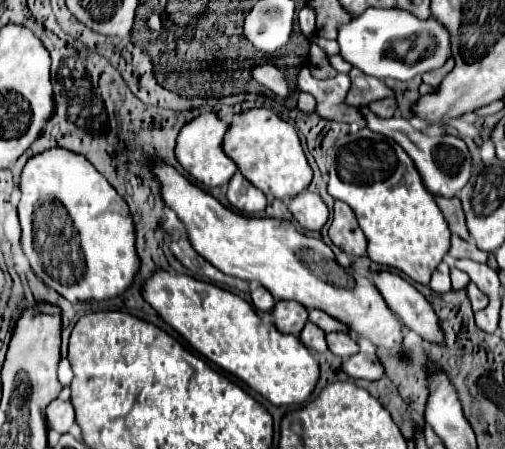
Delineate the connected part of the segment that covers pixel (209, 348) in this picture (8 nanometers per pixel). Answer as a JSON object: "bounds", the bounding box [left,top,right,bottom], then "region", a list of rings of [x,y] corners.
{"bounds":[144,271,320,405],"region":[[[156,271],[144,285],[144,299],[198,353],[242,379],[272,405],[302,405],[320,379],[320,365],[298,337],[280,333],[242,297],[188,275]]]}

